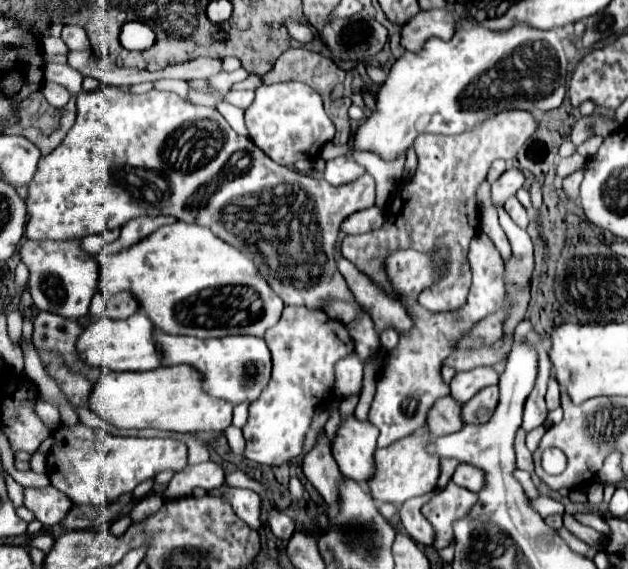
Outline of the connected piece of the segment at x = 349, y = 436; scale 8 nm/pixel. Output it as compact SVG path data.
M351 416L339 426L333 440L333 458L341 474L359 484L367 484L375 474L375 450L379 430L369 422L359 422Z

